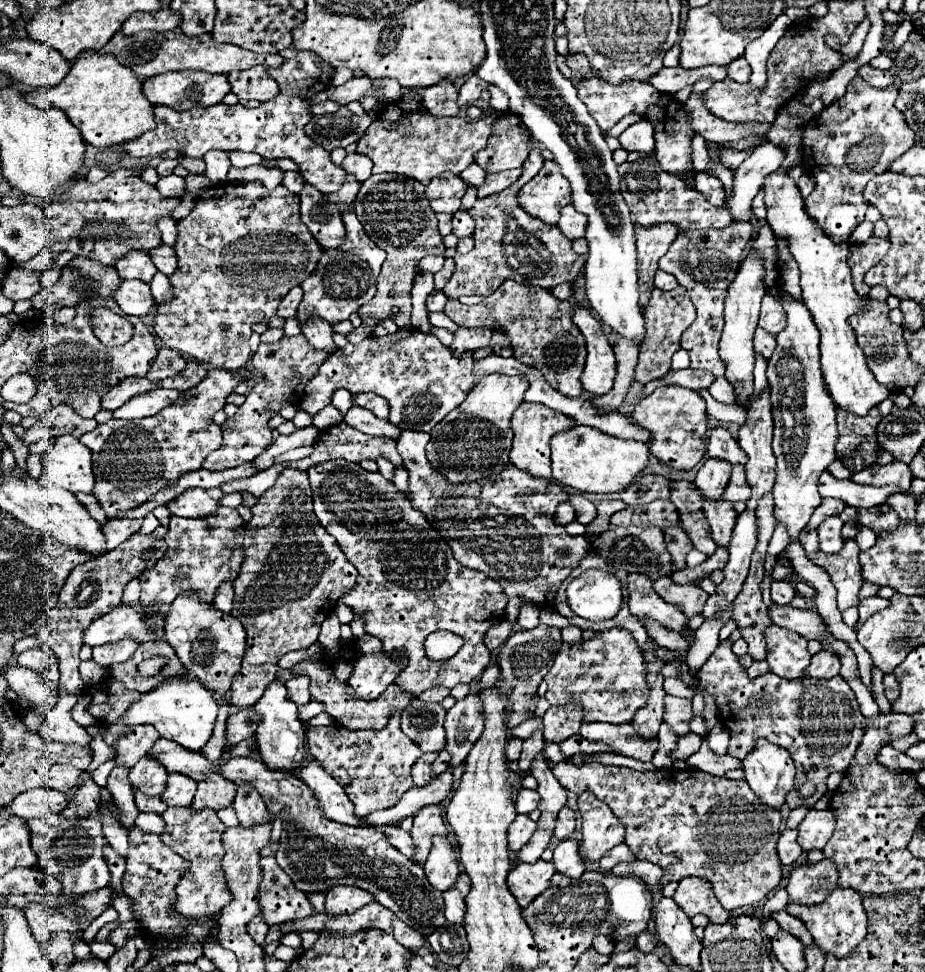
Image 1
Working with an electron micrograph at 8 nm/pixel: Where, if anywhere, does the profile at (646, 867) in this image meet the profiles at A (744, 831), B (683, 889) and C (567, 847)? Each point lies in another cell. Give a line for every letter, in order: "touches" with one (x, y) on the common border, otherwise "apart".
A: touches (655, 864)
B: apart
C: apart

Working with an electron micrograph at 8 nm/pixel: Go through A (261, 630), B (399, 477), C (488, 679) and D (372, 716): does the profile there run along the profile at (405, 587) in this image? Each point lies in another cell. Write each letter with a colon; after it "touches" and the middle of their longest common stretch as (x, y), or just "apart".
A: touches (331, 536)
B: touches (397, 487)
C: touches (486, 668)
D: touches (403, 688)

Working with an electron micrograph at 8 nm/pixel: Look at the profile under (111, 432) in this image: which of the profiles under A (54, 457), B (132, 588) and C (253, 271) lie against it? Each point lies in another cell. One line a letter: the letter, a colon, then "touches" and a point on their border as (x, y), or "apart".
A: touches (91, 462)
B: apart
C: touches (225, 369)

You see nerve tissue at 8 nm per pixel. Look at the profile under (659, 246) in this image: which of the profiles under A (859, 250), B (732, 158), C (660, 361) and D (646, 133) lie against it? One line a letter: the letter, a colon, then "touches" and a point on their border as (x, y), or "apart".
A: apart
B: apart
C: touches (648, 298)
D: apart

